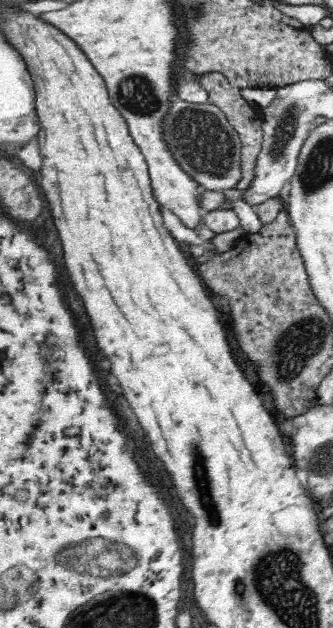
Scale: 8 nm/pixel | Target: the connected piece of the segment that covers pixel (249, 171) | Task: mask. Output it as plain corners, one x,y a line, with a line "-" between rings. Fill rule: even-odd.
209,71
206,73
195,74
196,84
204,94
206,94
207,102
222,110
236,131
240,133
240,138
244,143
244,153
242,153
242,170
244,170
244,179
242,184
244,189
248,189
254,185
256,179
256,161
258,155
262,151
264,144
263,138
263,112
262,109
251,105
242,95
242,90
233,87
232,83
226,78
223,73

